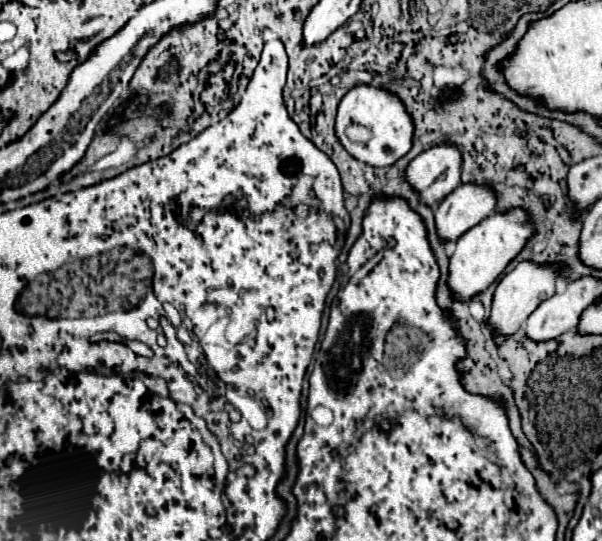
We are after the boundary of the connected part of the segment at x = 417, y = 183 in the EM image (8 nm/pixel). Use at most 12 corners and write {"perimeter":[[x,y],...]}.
{"perimeter":[[444,142],[416,156],[406,180],[436,204],[460,184],[462,150]]}

